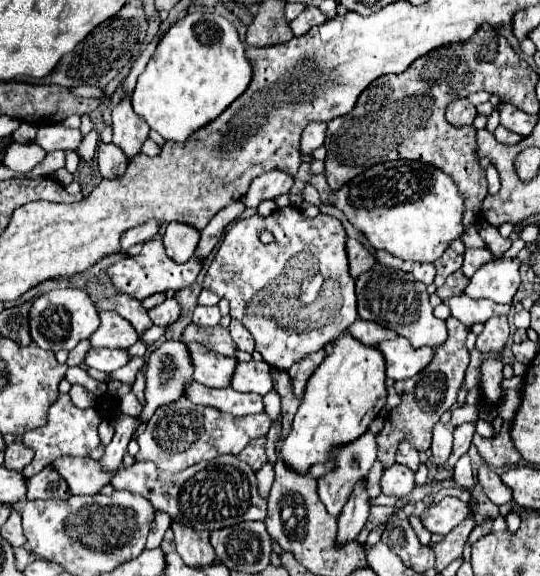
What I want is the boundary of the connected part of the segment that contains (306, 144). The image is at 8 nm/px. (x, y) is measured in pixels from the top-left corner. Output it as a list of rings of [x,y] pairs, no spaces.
[[[313,122],[313,124],[309,124],[303,130],[303,134],[301,134],[301,154],[311,156],[311,152],[323,144],[325,130],[327,130],[325,122]]]

